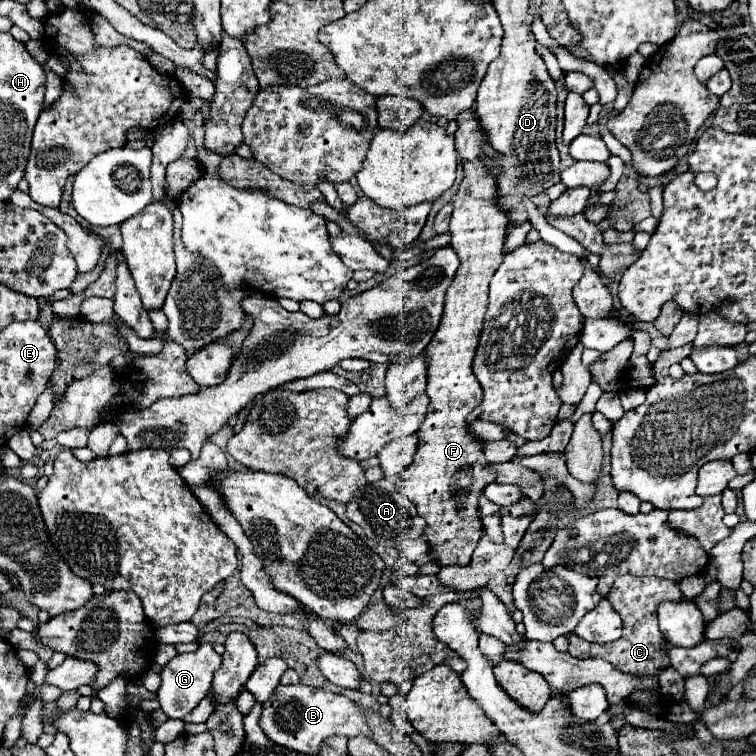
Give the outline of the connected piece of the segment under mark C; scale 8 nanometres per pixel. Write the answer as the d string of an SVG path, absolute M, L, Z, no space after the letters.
M623 575L617 577L607 601L611 603L611 607L621 615L623 619L623 635L615 641L615 643L607 643L607 645L591 645L591 647L583 647L581 639L577 635L569 635L569 647L573 651L573 655L577 657L577 653L589 653L589 657L603 657L607 659L613 667L617 667L623 673L635 673L635 675L657 675L663 667L669 665L669 657L667 653L661 649L663 647L663 635L657 627L657 607L663 599L669 601L679 601L681 599L681 591L677 583L669 583L667 579L657 579L657 577L633 577L633 575Z

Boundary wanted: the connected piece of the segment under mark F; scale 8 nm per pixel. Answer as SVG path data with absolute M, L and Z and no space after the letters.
M463 111L457 119L459 129L455 133L455 145L459 155L463 157L463 167L465 167L465 179L457 191L457 195L453 197L453 217L451 217L451 247L455 249L455 253L459 255L459 269L457 275L445 295L445 315L441 319L441 327L437 329L437 333L433 335L429 347L425 349L425 357L427 357L427 395L431 399L429 403L429 411L425 421L421 423L417 435L419 435L419 447L417 453L413 457L413 463L401 473L401 481L397 487L405 497L409 497L415 507L417 513L427 521L425 527L425 539L431 547L429 557L431 561L439 563L439 567L447 567L447 565L467 565L471 561L471 555L479 543L479 537L483 533L483 525L481 525L481 515L479 515L479 495L483 491L483 487L487 483L495 481L495 471L485 471L489 461L483 455L483 447L485 441L479 439L477 435L473 435L469 431L469 423L467 423L467 415L473 411L473 407L477 407L483 399L483 391L481 385L477 383L477 377L473 375L473 357L475 357L475 349L479 345L479 335L483 329L483 317L487 313L487 305L489 305L489 281L493 277L493 273L497 271L497 267L503 261L503 243L505 243L505 229L509 223L507 213L503 213L497 205L497 197L495 197L495 179L485 171L485 163L483 159L479 159L481 153L481 145L485 145L485 139L481 139L481 127L477 127L477 117L473 115L473 111Z

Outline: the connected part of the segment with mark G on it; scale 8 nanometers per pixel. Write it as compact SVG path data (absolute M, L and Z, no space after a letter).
M209 643L199 645L199 649L195 653L177 655L175 659L171 659L161 671L163 681L157 691L157 699L161 703L163 713L171 719L183 719L193 707L197 707L199 701L209 695L213 671L217 671L219 665L221 665L221 657L213 651L213 647Z

